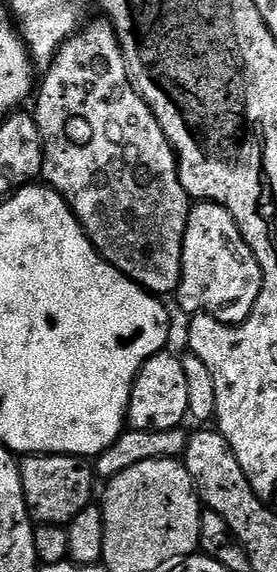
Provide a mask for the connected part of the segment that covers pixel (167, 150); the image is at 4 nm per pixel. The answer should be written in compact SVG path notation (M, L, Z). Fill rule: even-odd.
M93 20L87 21L83 25L82 29L78 33L72 35L68 41L65 42L62 47L58 50L56 56L50 61L50 65L45 67L43 76L40 78L40 85L36 90L36 98L38 94L38 107L32 110L33 116L36 121L38 121L38 131L42 137L42 143L44 144L44 164L42 165L41 177L44 179L45 185L49 186L51 190L55 190L63 200L70 205L70 210L74 215L77 216L79 224L82 225L82 230L90 238L90 242L98 250L98 253L102 255L106 261L111 262L115 268L122 274L128 275L133 282L138 283L138 285L149 290L151 294L155 296L167 296L166 294L173 295L177 291L180 280L182 279L182 241L184 240L184 232L186 231L186 225L188 224L188 216L190 215L190 208L192 205L192 199L189 194L186 193L184 184L180 184L178 179L178 157L174 155L174 150L170 147L170 141L164 136L164 132L160 128L160 124L156 120L156 116L148 108L146 101L138 95L136 88L130 83L130 77L128 76L128 68L126 67L126 61L122 55L122 49L118 43L118 33L114 31L114 25L108 20L101 20L102 22L93 22Z

